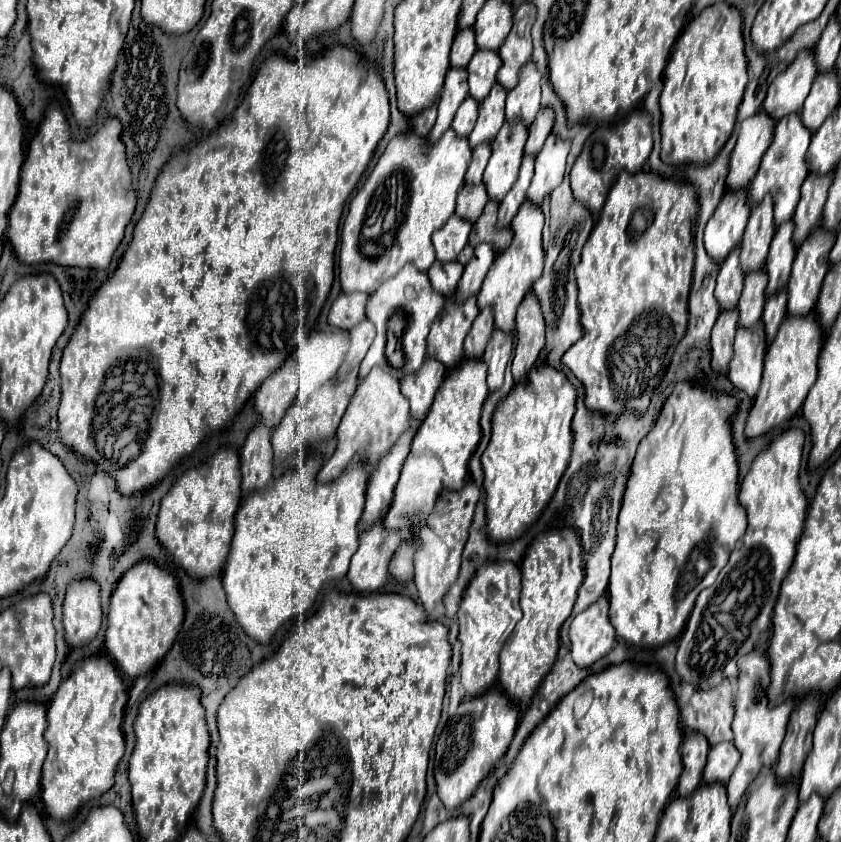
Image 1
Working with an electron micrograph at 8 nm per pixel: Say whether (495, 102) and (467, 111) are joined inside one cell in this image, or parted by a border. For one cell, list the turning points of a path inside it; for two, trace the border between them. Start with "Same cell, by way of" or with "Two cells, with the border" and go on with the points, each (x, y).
Two cells, with the border (468, 137), (471, 135), (471, 132), (473, 131), (475, 124), (477, 123), (478, 109), (480, 105)

